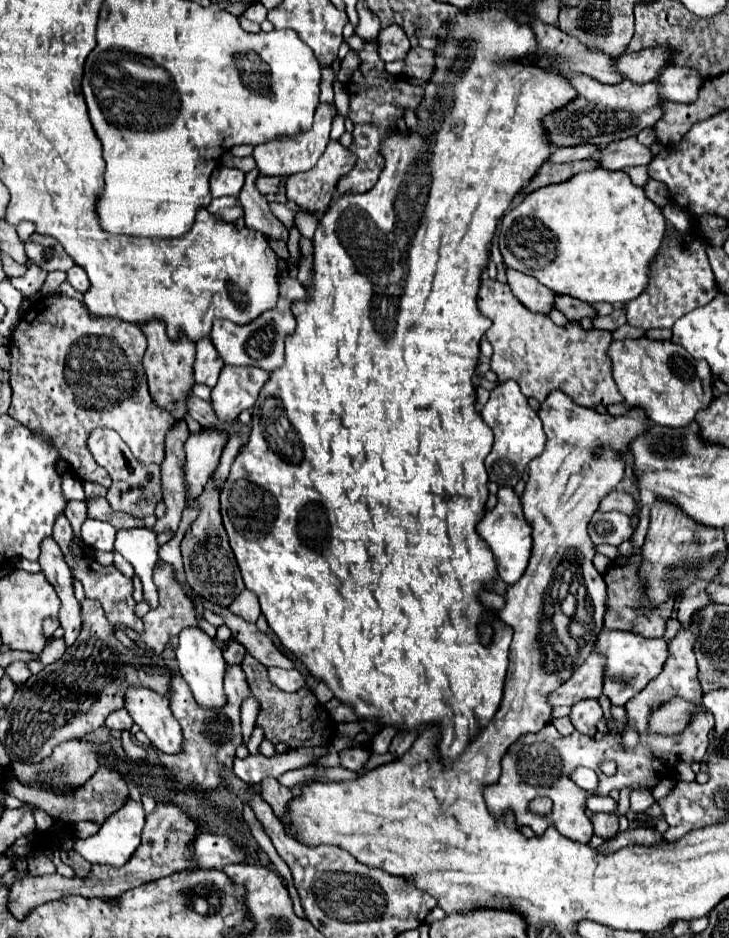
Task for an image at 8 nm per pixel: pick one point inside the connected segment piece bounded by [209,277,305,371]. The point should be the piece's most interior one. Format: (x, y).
(260, 343)

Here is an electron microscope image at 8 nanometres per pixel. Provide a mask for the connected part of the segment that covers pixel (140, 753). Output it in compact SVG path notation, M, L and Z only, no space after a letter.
M130 729L124 730L121 734L123 749L124 749L124 759L132 762L142 762L146 763L148 760L148 754L145 749L137 746L131 741Z

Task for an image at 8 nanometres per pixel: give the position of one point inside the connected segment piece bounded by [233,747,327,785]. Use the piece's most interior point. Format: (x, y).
(253, 769)

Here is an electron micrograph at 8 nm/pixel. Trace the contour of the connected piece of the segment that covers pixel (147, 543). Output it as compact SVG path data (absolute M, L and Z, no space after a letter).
M129 529L129 531L119 531L116 534L115 551L119 551L135 569L135 573L143 581L143 591L145 591L145 601L149 601L149 607L155 609L159 605L159 595L157 587L151 581L153 565L157 561L157 541L155 533L147 529Z

